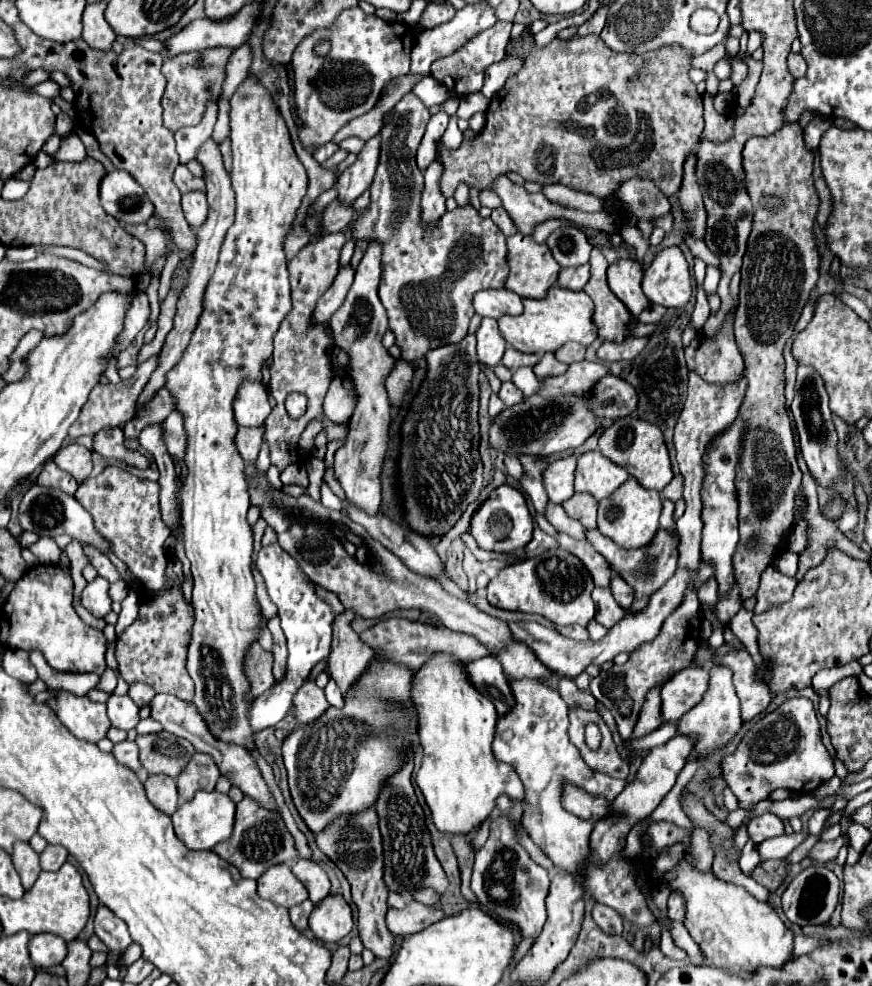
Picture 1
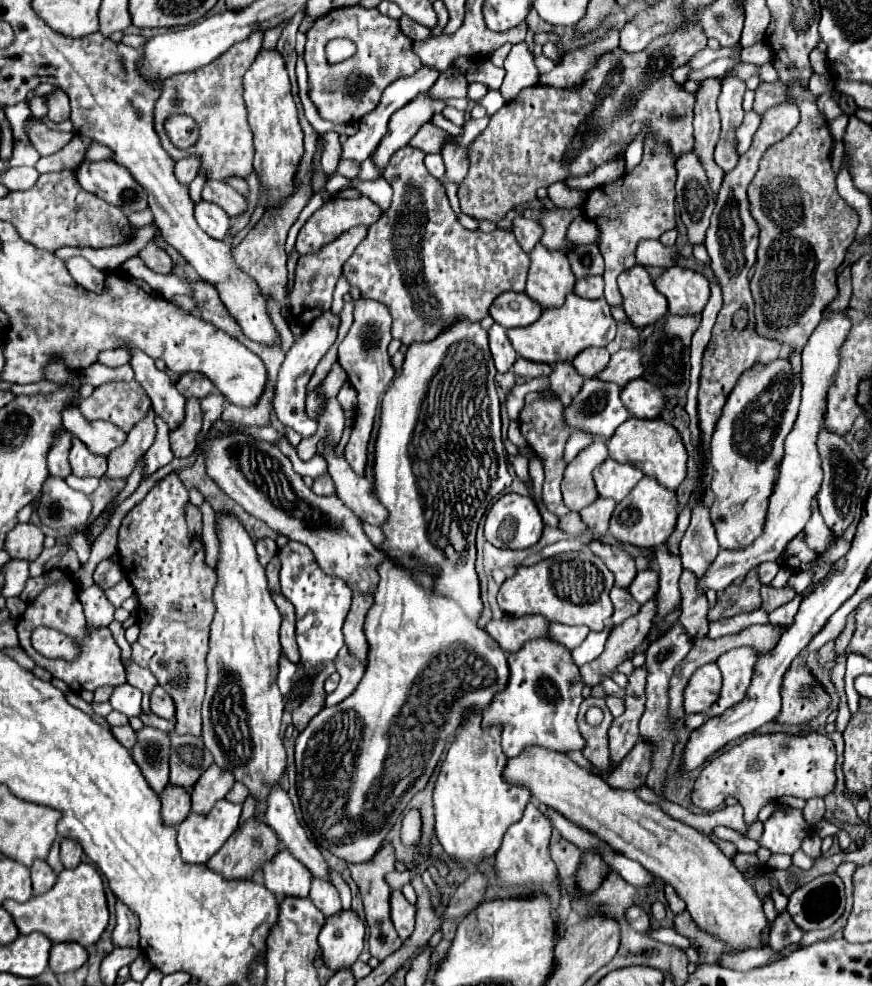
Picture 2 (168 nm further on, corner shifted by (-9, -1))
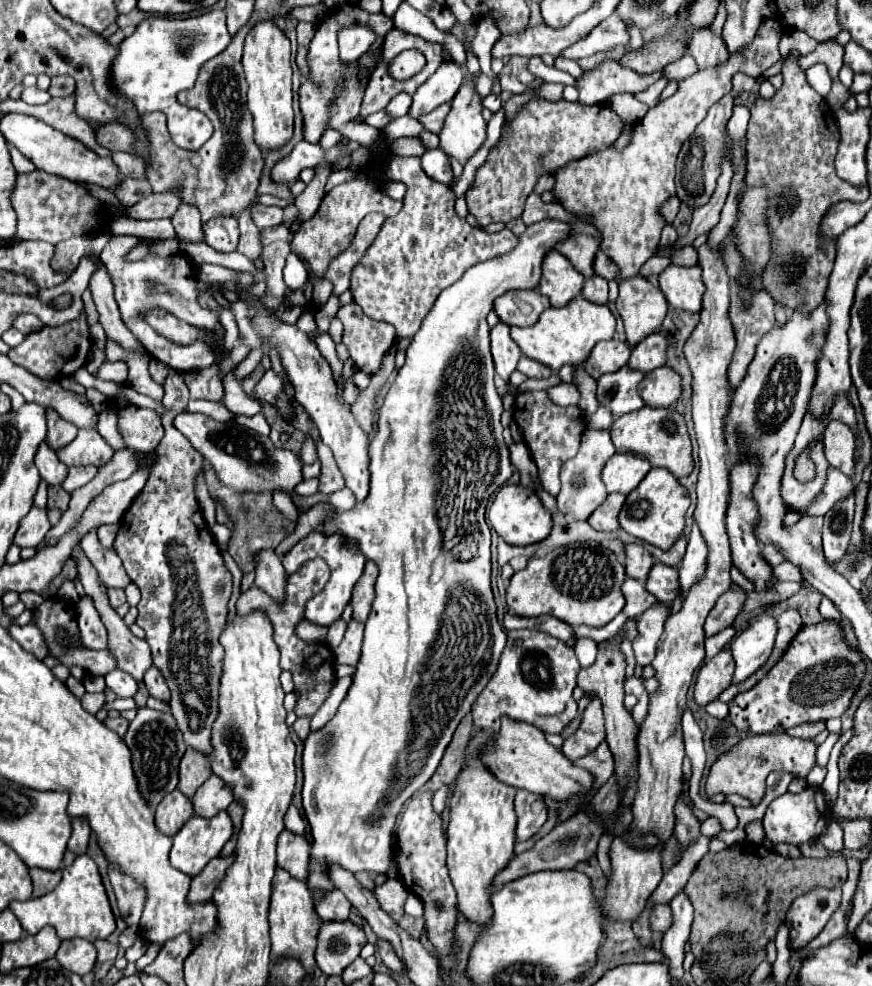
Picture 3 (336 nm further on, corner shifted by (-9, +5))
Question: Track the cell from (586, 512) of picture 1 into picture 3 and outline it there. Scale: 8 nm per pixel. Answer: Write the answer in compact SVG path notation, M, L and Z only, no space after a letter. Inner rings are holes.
M608 494L606 502L602 506L598 506L598 510L594 510L594 514L588 518L588 524L602 532L618 530L620 528L618 514L620 514L624 500L626 500L624 494Z

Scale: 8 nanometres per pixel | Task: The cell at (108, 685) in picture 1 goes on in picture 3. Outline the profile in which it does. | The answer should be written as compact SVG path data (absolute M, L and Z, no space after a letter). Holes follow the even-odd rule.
M100 692L100 694L84 694L82 706L84 706L86 712L96 714L96 712L104 706L104 694L102 694L102 692Z

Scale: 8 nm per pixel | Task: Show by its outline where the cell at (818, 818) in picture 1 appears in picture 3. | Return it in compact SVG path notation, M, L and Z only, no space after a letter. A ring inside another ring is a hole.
M830 822L826 826L826 830L820 834L820 842L826 846L826 850L830 852L842 852L844 850L844 842L842 842L842 830L838 828L836 822ZM840 848L840 850L838 850Z

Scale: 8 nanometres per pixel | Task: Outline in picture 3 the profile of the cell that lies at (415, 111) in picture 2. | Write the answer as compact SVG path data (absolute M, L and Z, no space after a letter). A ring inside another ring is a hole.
M442 60L440 68L416 90L414 102L410 108L412 118L432 112L440 104L446 104L458 92L458 86L464 82L464 70L456 60Z

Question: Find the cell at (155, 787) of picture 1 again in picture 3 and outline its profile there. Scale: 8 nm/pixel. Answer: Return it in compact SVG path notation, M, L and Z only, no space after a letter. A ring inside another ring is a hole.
M174 790L156 806L156 822L154 824L162 834L174 836L192 814L194 814L192 802L180 790Z

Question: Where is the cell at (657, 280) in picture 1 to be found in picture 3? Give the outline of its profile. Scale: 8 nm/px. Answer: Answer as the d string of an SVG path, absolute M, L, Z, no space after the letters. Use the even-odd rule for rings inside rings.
M676 264L668 266L660 274L660 290L672 308L700 312L704 294L702 268L700 266L684 268Z

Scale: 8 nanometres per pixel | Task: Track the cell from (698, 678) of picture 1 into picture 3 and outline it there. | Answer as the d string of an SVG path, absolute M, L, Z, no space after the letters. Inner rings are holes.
M722 650L714 658L706 660L698 670L696 678L696 692L694 692L696 702L700 706L706 706L708 702L716 700L720 692L732 684L734 668L736 668L734 658L728 650Z

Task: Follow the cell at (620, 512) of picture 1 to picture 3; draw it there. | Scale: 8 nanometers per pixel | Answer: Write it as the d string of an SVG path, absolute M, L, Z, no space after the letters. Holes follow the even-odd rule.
M654 468L646 476L646 482L642 482L642 486L638 486L638 490L634 490L634 494L628 494L622 514L620 514L620 526L628 534L632 534L640 540L646 540L652 546L670 550L674 546L674 542L684 534L688 508L690 508L688 490L666 468Z

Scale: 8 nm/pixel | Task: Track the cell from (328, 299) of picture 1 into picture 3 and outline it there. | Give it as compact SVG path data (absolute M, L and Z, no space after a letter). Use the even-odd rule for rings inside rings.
M268 370L268 372L262 376L262 380L256 384L256 388L254 388L252 394L254 394L258 400L264 400L264 402L276 406L276 394L278 394L280 390L282 390L282 380L280 380L272 370Z

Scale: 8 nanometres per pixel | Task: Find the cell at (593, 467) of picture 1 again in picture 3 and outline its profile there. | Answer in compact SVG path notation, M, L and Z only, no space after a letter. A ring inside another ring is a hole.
M614 454L602 470L602 480L608 492L630 494L644 480L650 468L652 466L646 458L634 454Z

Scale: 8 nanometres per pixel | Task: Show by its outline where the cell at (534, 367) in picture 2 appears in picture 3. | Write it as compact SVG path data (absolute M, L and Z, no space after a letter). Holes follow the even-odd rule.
M526 356L520 358L518 370L520 370L522 374L526 374L528 378L548 378L548 376L552 374L552 370L550 370L548 366L544 366L544 364L536 362L536 360L530 360L530 358L526 358Z

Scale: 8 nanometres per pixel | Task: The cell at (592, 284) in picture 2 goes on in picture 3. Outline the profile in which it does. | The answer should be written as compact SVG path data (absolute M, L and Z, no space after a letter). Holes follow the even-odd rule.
M594 276L594 278L588 278L584 282L584 288L582 288L582 296L594 304L606 304L608 302L608 282L600 276Z

